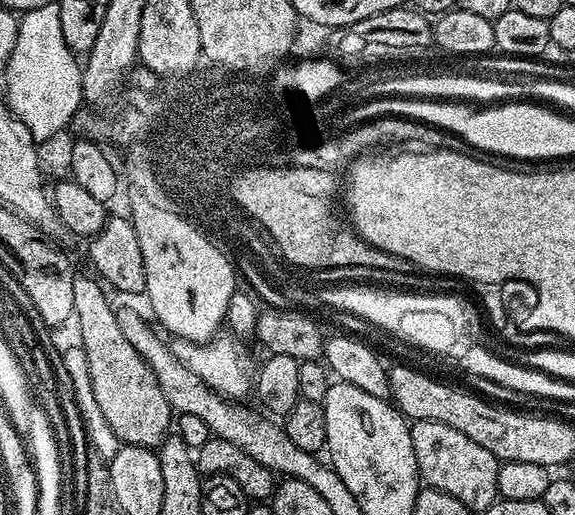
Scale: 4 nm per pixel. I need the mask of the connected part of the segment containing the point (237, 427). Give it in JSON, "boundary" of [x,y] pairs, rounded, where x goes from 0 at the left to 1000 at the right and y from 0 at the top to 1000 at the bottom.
{"boundary":[[[209,600],[203,606],[203,625],[210,643],[216,645],[216,654],[223,658],[223,666],[228,666],[238,685],[257,703],[261,718],[273,742],[278,744],[278,755],[285,761],[285,771],[301,800],[346,808],[362,825],[370,847],[403,860],[421,878],[435,883],[438,891],[459,907],[466,907],[482,924],[511,928],[517,934],[539,940],[548,936],[537,911],[553,909],[557,891],[548,882],[515,868],[485,823],[480,827],[445,810],[435,796],[417,788],[421,784],[410,784],[383,769],[372,755],[362,753],[339,722],[320,713],[306,697],[301,680],[287,670],[252,619],[237,606],[226,600]]]}

